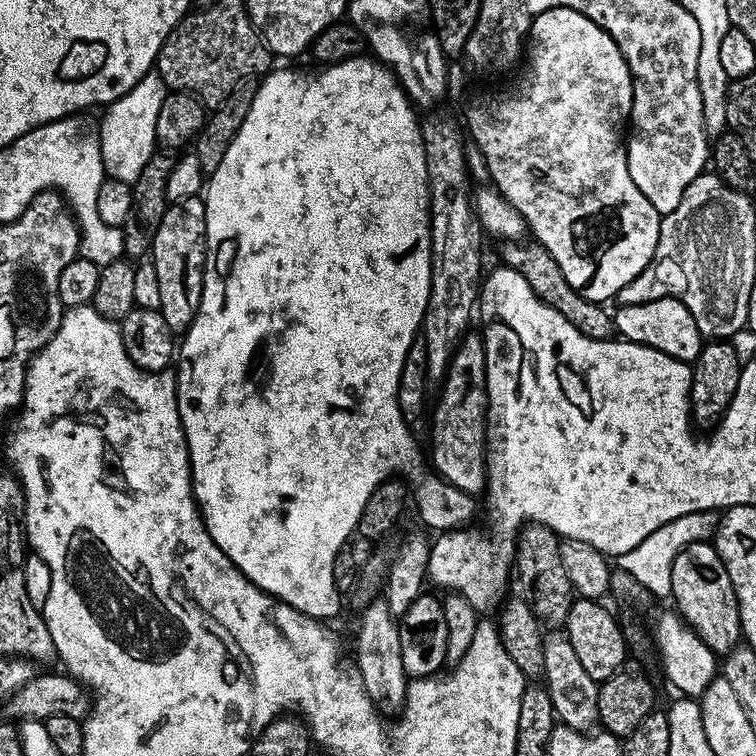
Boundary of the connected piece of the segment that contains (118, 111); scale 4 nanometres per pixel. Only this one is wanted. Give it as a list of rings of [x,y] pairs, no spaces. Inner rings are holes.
[[[153,70],[146,73],[129,92],[103,109],[104,117],[100,120],[100,128],[98,127],[100,153],[105,173],[111,179],[132,185],[138,174],[142,174],[146,162],[150,162],[150,158],[158,150],[158,113],[162,111],[162,102],[166,102],[169,91],[160,75]]]

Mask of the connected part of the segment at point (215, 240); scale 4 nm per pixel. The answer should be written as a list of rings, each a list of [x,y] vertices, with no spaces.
[[[361,54],[327,65],[320,77],[303,76],[284,68],[281,72],[269,71],[259,81],[250,114],[246,114],[246,122],[242,122],[234,142],[230,142],[226,158],[222,158],[218,170],[210,174],[202,196],[208,247],[204,255],[202,298],[194,322],[179,341],[178,363],[174,368],[178,414],[192,467],[192,496],[210,538],[220,547],[222,554],[234,562],[236,569],[254,582],[254,586],[268,593],[273,600],[294,606],[294,610],[321,622],[329,622],[340,612],[342,592],[337,588],[332,573],[334,554],[338,554],[338,546],[342,546],[342,542],[356,531],[356,524],[362,518],[362,506],[366,506],[366,498],[374,494],[374,486],[395,476],[403,478],[411,487],[413,484],[420,520],[432,524],[436,532],[460,528],[476,516],[473,493],[450,486],[430,470],[425,453],[424,456],[420,453],[408,429],[411,428],[409,421],[398,410],[396,395],[402,366],[413,340],[421,331],[430,298],[432,225],[428,211],[428,175],[424,139],[420,133],[422,124],[419,119],[416,121],[417,109],[394,73],[379,60],[367,60],[366,57]]]

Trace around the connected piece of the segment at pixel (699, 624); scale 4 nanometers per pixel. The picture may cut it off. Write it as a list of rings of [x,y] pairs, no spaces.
[[[699,540],[693,544],[687,544],[678,554],[678,558],[674,558],[674,570],[670,570],[670,586],[672,587],[670,600],[671,603],[676,603],[675,611],[696,636],[702,638],[702,642],[706,642],[708,649],[717,654],[727,654],[741,643],[738,594],[734,594],[734,582],[730,582],[730,574],[726,574],[726,566],[718,554],[715,543]]]

